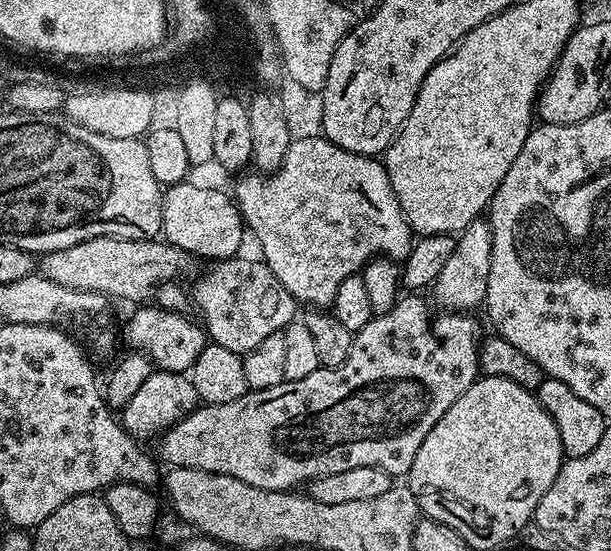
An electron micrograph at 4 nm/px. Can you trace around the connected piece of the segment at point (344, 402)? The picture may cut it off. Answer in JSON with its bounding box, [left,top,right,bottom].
[160,295,479,491]

